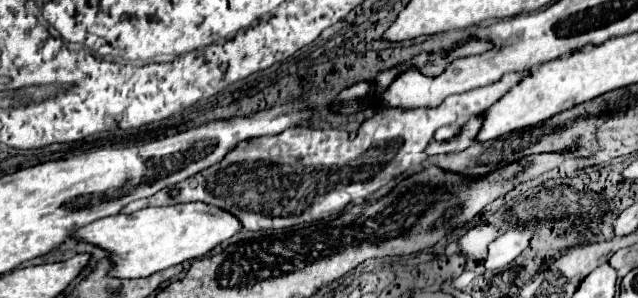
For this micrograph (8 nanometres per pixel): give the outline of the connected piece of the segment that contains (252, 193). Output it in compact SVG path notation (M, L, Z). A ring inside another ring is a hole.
M530 72L506 74L492 86L448 96L436 108L378 110L372 118L362 122L354 140L348 138L346 130L334 128L292 128L272 138L256 138L256 142L246 142L244 146L232 150L224 162L180 182L176 186L176 196L170 196L170 190L160 190L150 198L130 202L122 212L130 214L132 210L140 210L144 206L202 200L224 206L224 210L232 210L232 214L244 222L246 230L290 228L304 222L316 222L326 216L336 216L346 206L366 200L380 190L380 186L398 178L408 168L418 170L428 158L424 150L440 126L454 124L458 120L464 122L470 116L480 114L528 74Z

